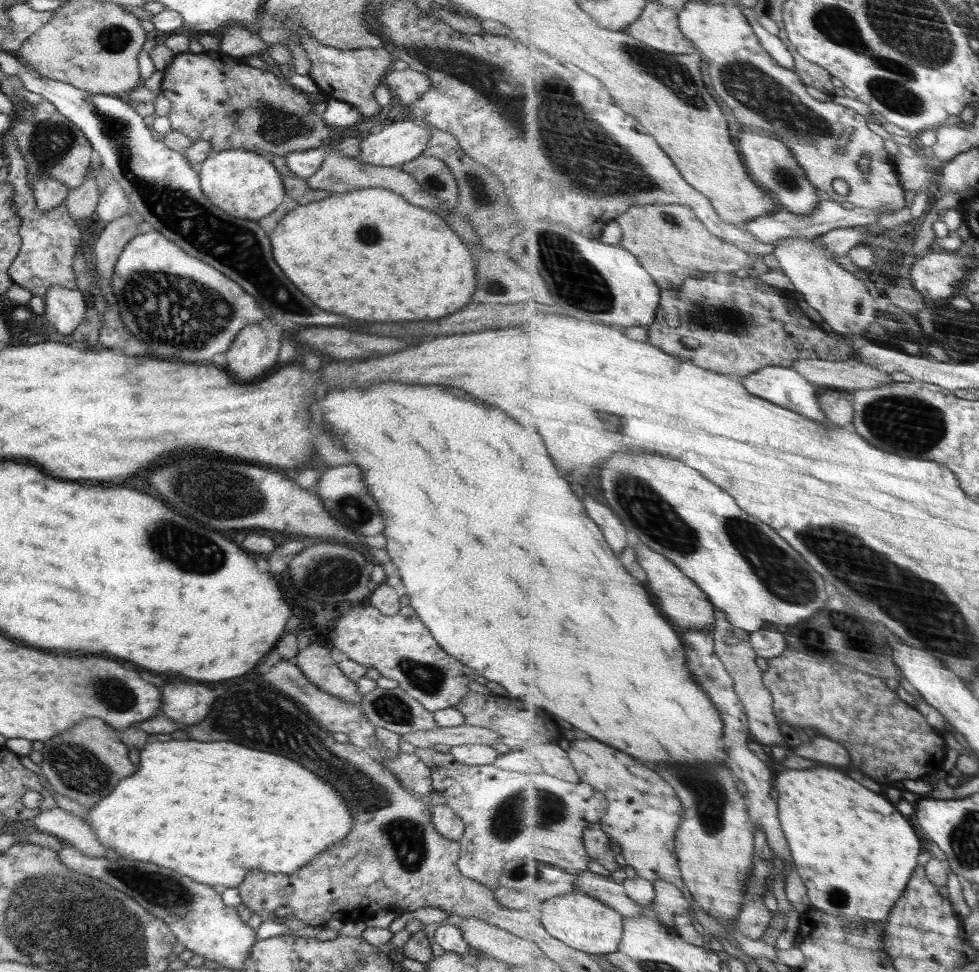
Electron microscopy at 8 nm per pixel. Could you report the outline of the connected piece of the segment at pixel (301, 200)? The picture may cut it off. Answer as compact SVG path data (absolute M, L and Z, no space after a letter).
M268 154L269 161L276 167L276 170L283 177L285 194L291 198L296 205L304 205L316 200L328 198L334 193L329 190L316 190L310 188L307 179L296 176L285 163L285 157Z

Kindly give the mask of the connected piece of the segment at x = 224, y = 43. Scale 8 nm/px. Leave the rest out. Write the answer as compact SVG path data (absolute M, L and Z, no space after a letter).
M235 23L223 28L220 40L220 50L237 59L244 59L262 50L267 51L269 47L260 36Z

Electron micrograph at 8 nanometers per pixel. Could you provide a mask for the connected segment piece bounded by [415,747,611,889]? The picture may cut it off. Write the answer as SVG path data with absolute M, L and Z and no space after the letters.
M416 747L415 755L431 770L431 785L437 796L446 798L450 808L465 825L465 832L459 841L460 856L458 871L468 878L495 889L502 868L514 858L530 858L554 864L572 875L589 871L593 858L587 852L585 833L592 824L601 823L608 816L611 801L598 788L584 781L574 783L562 780L546 772L518 774L493 764L470 766L456 762L450 753L443 753L434 747Z

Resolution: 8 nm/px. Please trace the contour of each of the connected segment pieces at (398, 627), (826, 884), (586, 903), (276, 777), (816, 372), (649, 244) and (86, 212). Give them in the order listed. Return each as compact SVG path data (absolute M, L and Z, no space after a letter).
M367 601L361 602L354 608L342 610L340 614L342 614L342 620L338 622L335 629L337 635L335 635L333 645L339 648L350 660L355 660L367 668L373 668L384 678L392 678L392 680L399 682L399 687L402 690L405 690L431 713L453 707L471 691L468 684L474 682L477 674L472 668L462 664L445 650L442 650L429 628L426 628L416 615L404 617L396 613L394 616L386 616L368 604Z
M831 765L820 766L818 770L784 772L778 776L777 784L778 790L782 792L780 818L816 908L861 924L888 921L896 904L908 890L912 874L920 866L918 860L924 848L924 840L918 836L918 829L908 822L908 818L890 800L872 792Z
M582 891L555 896L539 908L548 932L577 950L594 956L619 952L626 931L626 917L612 905Z
M172 740L172 742L152 742L148 744L140 754L140 768L130 778L124 778L112 794L108 794L102 802L98 802L94 808L88 809L88 821L86 821L96 834L98 841L106 848L116 850L122 858L128 860L140 860L140 862L152 862L162 868L170 868L182 876L188 876L200 884L217 889L236 888L242 884L249 871L260 870L266 873L290 875L302 867L306 867L321 852L327 850L344 839L352 829L352 816L346 806L343 796L339 794L332 784L322 780L318 774L310 772L308 768L302 768L298 762L288 760L284 756L276 756L270 752L260 752L252 748L244 748L234 742L196 742L196 740Z
M826 359L800 360L793 366L800 374L824 389L868 390L894 383L892 376L858 359L830 361Z
M683 204L632 207L617 220L625 232L621 244L630 252L639 255L643 265L651 271L663 290L684 288L684 284L692 276L712 276L718 272L735 273L740 268L753 273L753 254L714 235L698 216L695 208Z
M88 172L84 182L78 188L70 190L63 204L74 220L82 220L88 216L95 216L99 196L96 179Z

